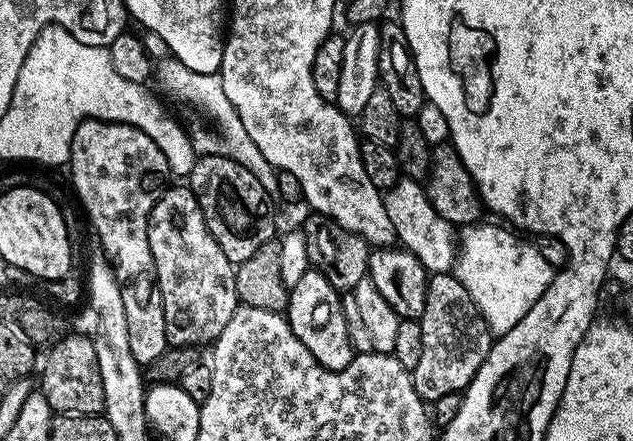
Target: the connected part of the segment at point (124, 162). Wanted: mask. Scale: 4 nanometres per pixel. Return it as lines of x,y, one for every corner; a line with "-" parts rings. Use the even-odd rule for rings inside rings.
88,118
74,133
69,170
74,190
98,233
101,253
118,281
124,300
124,316
128,316
128,348
132,348
132,356
140,364
156,360
156,356
168,348
168,343
162,297
156,285
156,264
148,244
148,224
158,195
167,185
166,178
171,177
168,160
164,152
156,148
152,136
140,128
123,122

